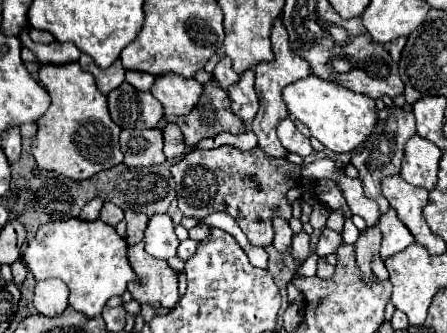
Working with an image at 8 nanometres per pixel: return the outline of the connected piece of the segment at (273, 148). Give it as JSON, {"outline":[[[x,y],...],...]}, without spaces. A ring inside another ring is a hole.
{"outline":[[[278,17],[272,25],[272,49],[274,49],[274,59],[268,61],[268,63],[258,63],[254,67],[254,73],[256,73],[256,81],[254,81],[254,89],[258,93],[258,99],[260,99],[260,109],[252,121],[252,131],[256,133],[258,137],[258,147],[270,155],[270,157],[286,157],[288,151],[282,147],[282,143],[278,143],[278,137],[276,137],[276,125],[278,125],[278,119],[284,119],[288,117],[288,111],[286,111],[286,105],[282,103],[282,89],[292,83],[292,81],[298,81],[298,79],[304,79],[306,75],[310,75],[310,65],[298,57],[296,53],[292,53],[290,45],[288,45],[288,33],[286,33],[286,27],[282,23],[282,19]]]}

